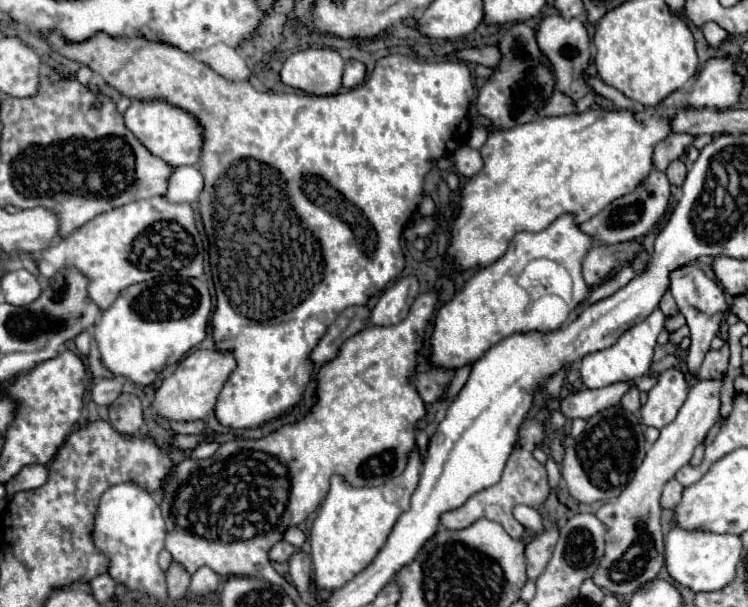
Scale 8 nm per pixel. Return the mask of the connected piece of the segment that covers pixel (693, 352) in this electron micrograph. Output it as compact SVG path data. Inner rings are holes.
M688 264L688 268L676 268L676 272L672 272L670 276L670 292L678 304L678 310L684 314L684 318L688 320L688 328L690 328L690 350L686 356L686 366L688 366L688 374L690 376L698 376L702 360L706 356L706 352L710 350L710 342L718 332L722 314L728 310L726 304L726 294L724 290L710 280L700 268L696 268L694 264Z

